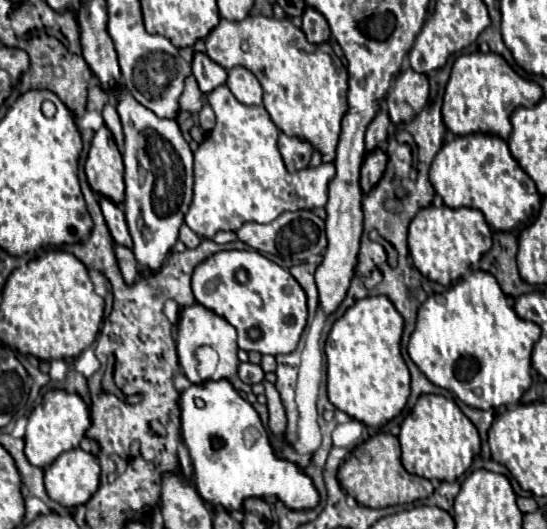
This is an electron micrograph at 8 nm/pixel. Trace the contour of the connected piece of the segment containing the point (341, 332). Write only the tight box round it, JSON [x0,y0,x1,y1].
[327,296,409,426]

